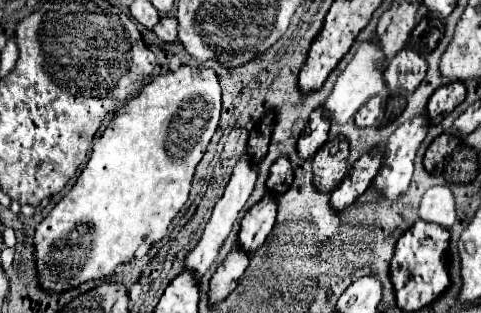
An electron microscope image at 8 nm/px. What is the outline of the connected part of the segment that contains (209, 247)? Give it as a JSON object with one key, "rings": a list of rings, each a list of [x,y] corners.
{"rings":[[[245,156],[243,160],[237,162],[237,166],[235,166],[235,170],[233,170],[233,176],[231,176],[231,180],[229,180],[229,184],[227,184],[227,188],[225,188],[225,194],[223,194],[221,200],[215,204],[213,214],[211,214],[211,218],[209,218],[205,230],[203,230],[201,240],[199,240],[197,246],[185,256],[183,270],[193,270],[193,276],[195,276],[197,280],[199,280],[199,278],[203,276],[203,272],[207,272],[209,266],[215,262],[215,258],[217,258],[217,254],[219,254],[219,248],[221,248],[221,244],[225,242],[225,238],[229,236],[231,226],[233,226],[233,222],[235,222],[239,210],[245,206],[247,198],[249,198],[251,192],[253,192],[255,180],[257,180],[257,166],[253,166],[251,160],[249,160],[249,156]]]}

